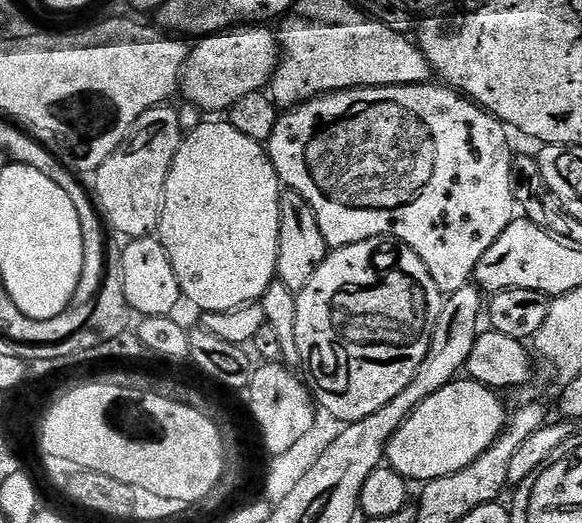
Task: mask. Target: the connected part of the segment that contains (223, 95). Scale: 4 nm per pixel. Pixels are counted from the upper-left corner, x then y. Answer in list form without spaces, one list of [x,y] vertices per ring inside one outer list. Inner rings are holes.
[[[238,24],[233,28],[219,30],[216,34],[208,34],[197,39],[198,42],[189,51],[186,58],[186,69],[182,72],[181,93],[186,93],[185,101],[191,106],[198,106],[204,112],[222,110],[229,112],[236,100],[244,100],[244,96],[252,96],[257,90],[265,91],[278,67],[280,43],[277,33],[269,30],[266,24]]]

